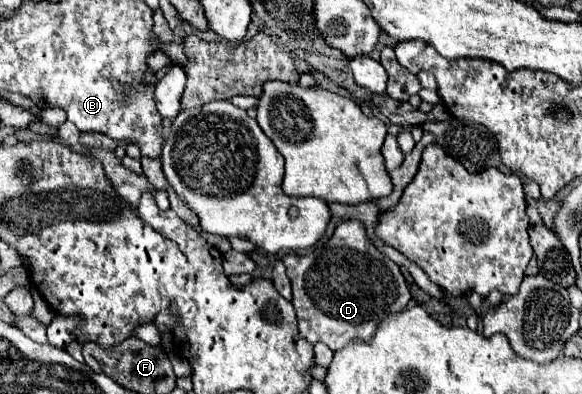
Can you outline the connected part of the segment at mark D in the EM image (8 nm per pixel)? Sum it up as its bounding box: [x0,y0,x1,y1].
[283,219,411,351]

